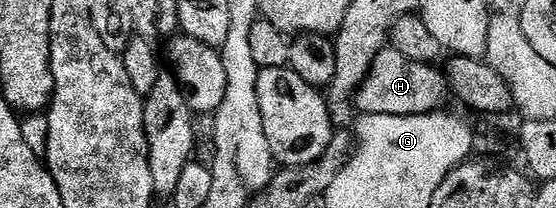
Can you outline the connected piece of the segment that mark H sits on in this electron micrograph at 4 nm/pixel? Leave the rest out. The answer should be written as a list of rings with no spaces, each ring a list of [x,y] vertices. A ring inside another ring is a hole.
[[[385,47],[373,58],[365,82],[356,90],[353,104],[362,115],[397,114],[398,116],[416,116],[429,114],[444,107],[443,99],[448,99],[447,77],[434,64],[422,64],[405,58],[393,47]]]

